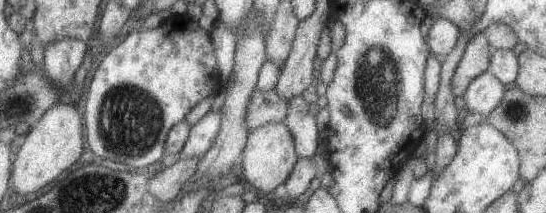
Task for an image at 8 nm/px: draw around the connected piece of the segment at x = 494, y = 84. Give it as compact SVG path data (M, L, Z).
M487 70L471 81L463 98L469 111L485 118L501 103L504 93L505 84Z

